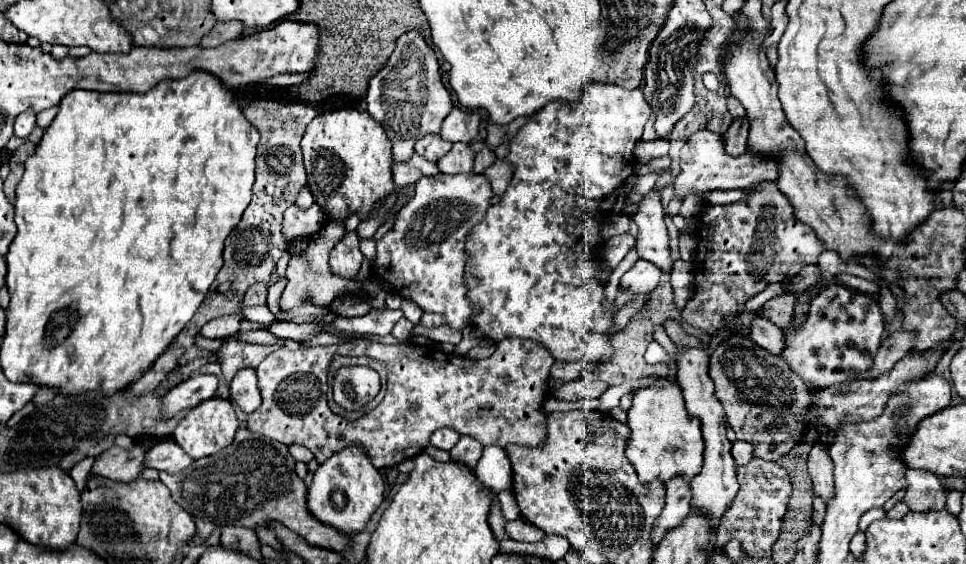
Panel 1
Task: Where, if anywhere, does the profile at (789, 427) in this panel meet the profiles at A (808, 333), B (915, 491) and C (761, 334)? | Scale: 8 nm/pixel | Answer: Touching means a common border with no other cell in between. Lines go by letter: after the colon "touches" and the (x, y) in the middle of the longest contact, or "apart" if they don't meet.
A: touches (796, 373)
B: apart
C: touches (764, 348)

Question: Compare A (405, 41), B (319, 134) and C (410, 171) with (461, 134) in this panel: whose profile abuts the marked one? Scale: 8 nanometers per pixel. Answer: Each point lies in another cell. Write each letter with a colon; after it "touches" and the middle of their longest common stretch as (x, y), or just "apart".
A: touches (444, 118)
B: apart
C: apart

